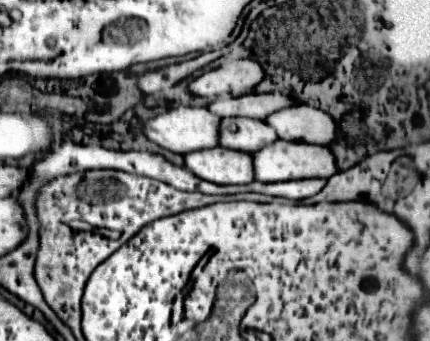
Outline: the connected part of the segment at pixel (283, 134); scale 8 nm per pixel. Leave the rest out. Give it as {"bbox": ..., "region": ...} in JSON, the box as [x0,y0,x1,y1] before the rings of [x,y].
{"bbox":[266,106,334,144],"region":[[[290,106],[288,110],[278,110],[270,114],[266,120],[270,128],[278,134],[280,140],[308,142],[308,144],[330,144],[334,138],[334,120],[312,106]]]}

